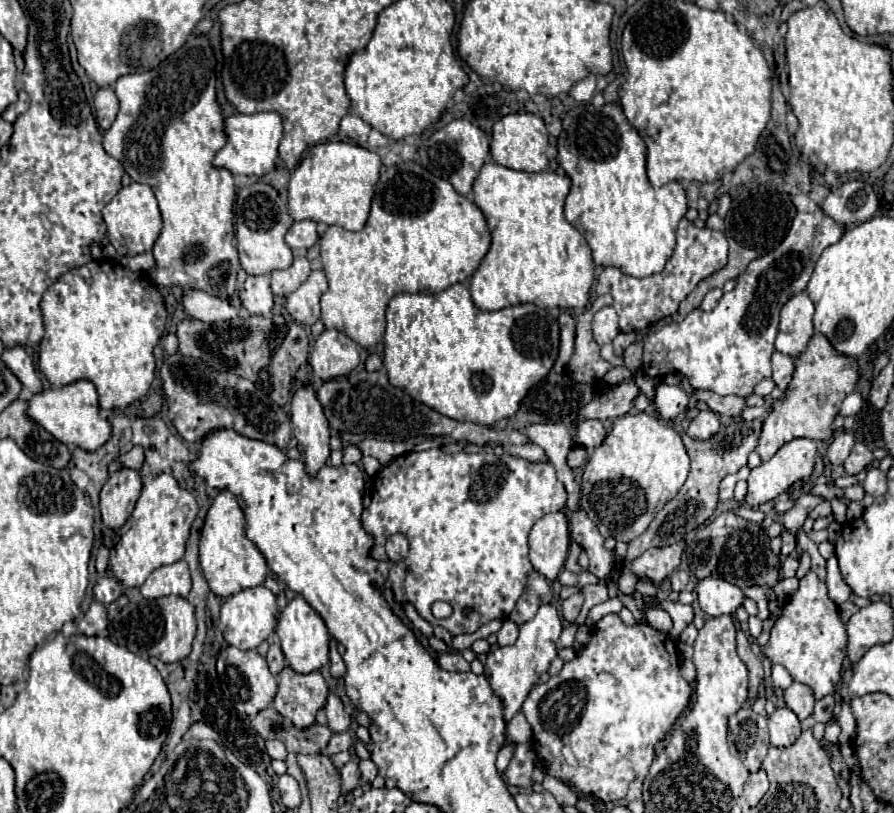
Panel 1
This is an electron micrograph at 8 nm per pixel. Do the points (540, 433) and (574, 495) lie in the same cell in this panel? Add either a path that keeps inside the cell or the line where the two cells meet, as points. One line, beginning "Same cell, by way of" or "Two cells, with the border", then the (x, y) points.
Same cell, by way of (559, 464)

